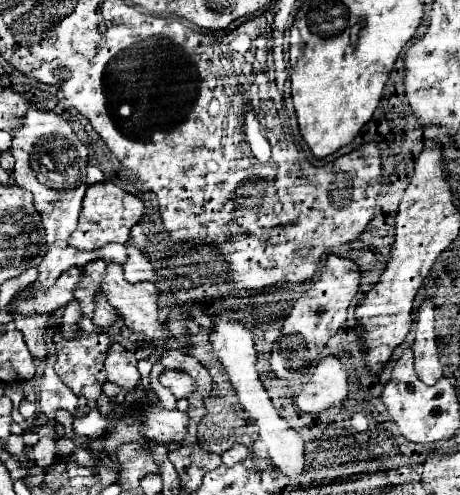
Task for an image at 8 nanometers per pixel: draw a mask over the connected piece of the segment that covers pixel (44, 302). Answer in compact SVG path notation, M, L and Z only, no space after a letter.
M70 267L68 271L64 271L56 283L50 289L42 289L38 287L38 291L34 293L32 299L18 299L16 311L22 315L30 315L30 313L52 313L58 307L66 305L72 301L72 289L74 283L78 283L78 279L82 277L82 269L80 267Z

